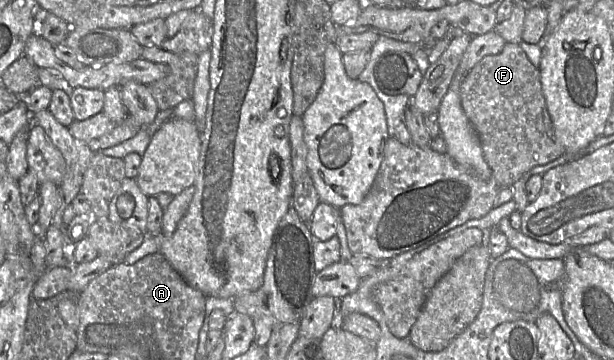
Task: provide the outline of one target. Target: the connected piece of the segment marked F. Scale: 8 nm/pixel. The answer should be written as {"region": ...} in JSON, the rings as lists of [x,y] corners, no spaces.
{"region":[[[506,43],[499,54],[485,56],[463,78],[460,88],[462,109],[477,133],[483,158],[500,188],[512,187],[533,167],[547,164],[563,154],[542,92],[540,72],[528,59],[520,44]]]}

